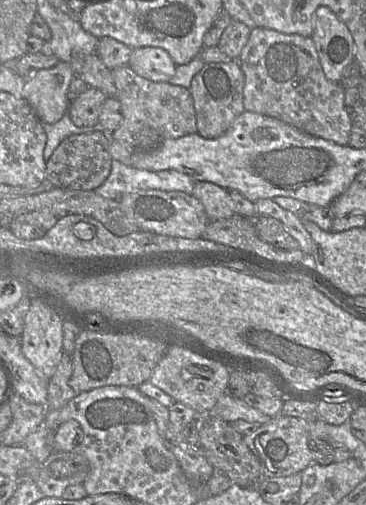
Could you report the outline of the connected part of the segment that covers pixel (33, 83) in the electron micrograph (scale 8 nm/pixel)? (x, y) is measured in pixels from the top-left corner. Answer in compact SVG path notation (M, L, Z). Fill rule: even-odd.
M59 62L49 69L42 69L30 78L22 90L22 98L29 104L41 123L54 124L68 112L67 98L73 74L79 62Z

